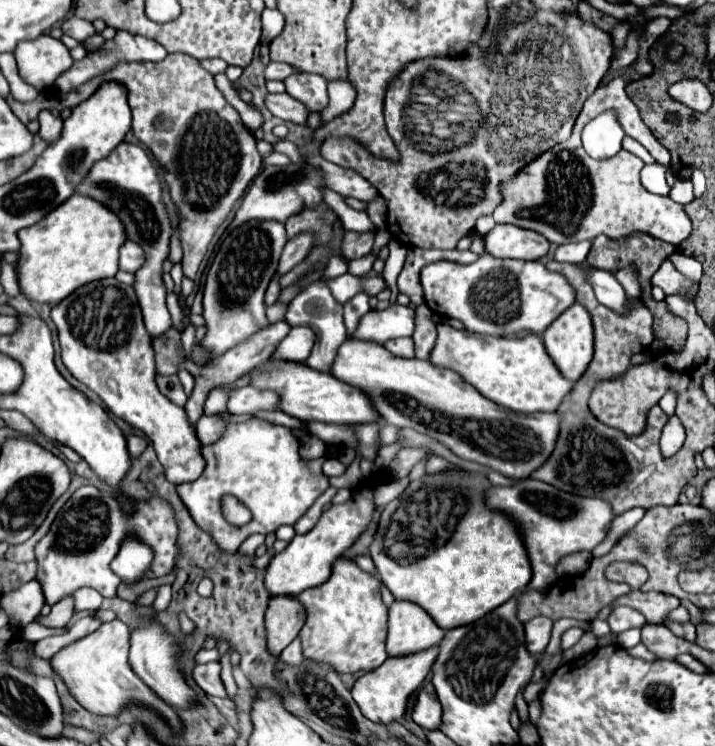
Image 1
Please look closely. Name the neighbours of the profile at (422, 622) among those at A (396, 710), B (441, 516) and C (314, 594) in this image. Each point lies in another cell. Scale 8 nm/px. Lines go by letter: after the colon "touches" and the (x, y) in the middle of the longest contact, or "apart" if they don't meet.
A: touches (413, 653)
B: touches (423, 610)
C: touches (386, 634)

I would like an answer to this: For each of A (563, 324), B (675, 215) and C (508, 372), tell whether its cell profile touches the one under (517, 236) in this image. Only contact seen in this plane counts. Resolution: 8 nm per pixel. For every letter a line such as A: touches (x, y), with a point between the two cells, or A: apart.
A: apart
B: touches (528, 229)
C: apart

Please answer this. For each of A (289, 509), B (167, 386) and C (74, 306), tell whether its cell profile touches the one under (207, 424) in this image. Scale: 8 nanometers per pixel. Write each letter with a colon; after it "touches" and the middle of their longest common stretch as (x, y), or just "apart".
A: touches (218, 438)
B: apart
C: touches (196, 436)

